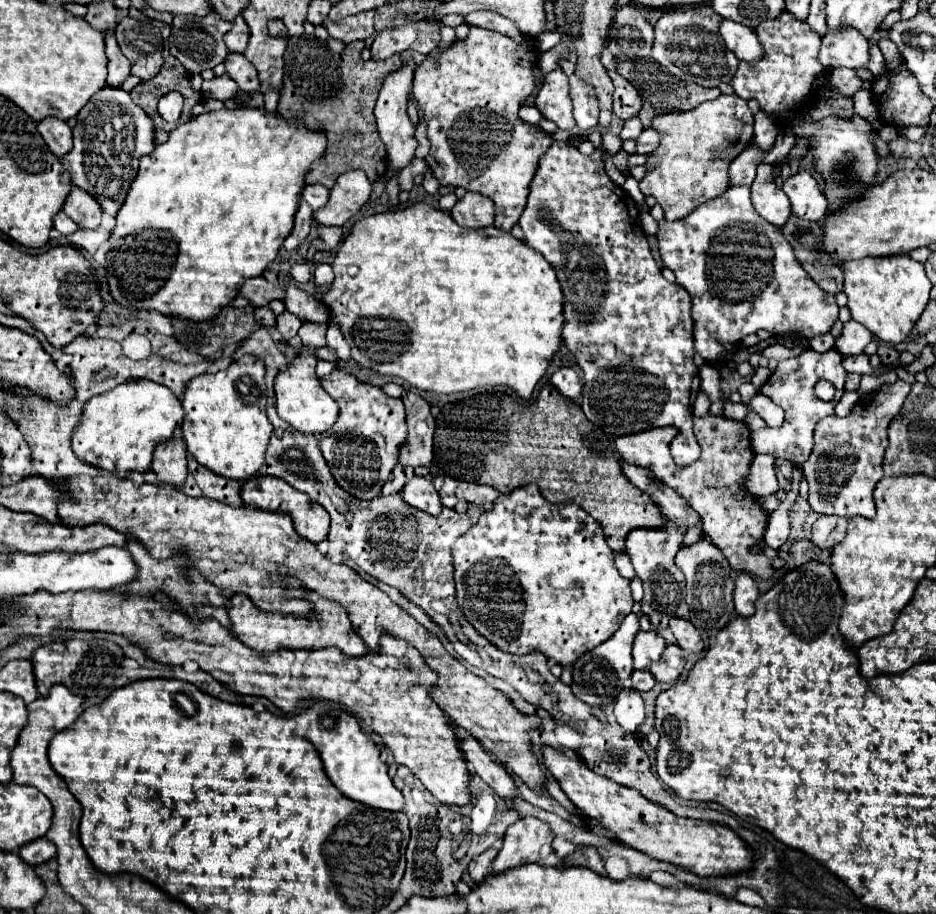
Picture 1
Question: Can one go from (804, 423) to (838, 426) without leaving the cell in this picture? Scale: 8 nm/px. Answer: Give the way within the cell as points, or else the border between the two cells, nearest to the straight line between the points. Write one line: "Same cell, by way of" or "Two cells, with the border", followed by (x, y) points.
Two cells, with the border (802, 466), (808, 460), (813, 449), (813, 432), (816, 423), (824, 417), (835, 415)

